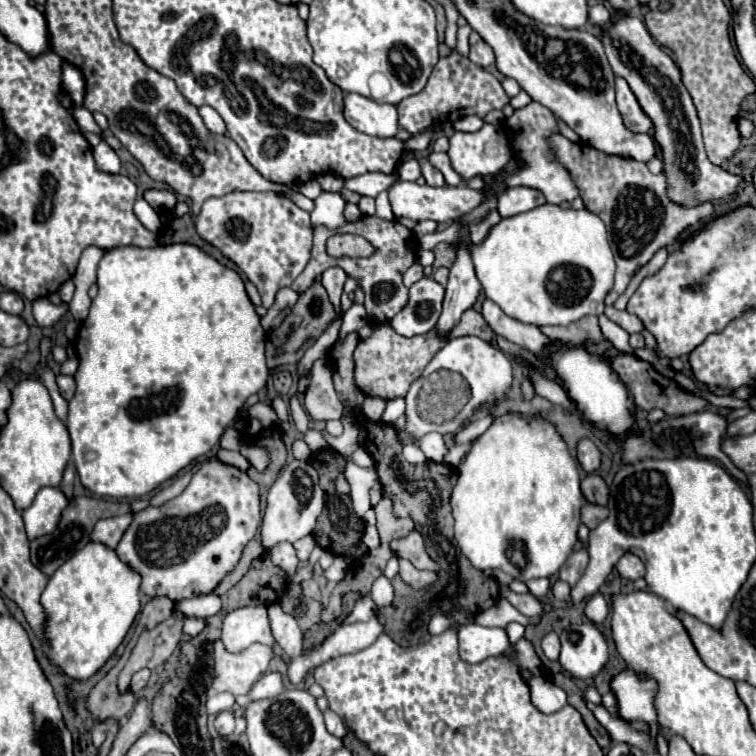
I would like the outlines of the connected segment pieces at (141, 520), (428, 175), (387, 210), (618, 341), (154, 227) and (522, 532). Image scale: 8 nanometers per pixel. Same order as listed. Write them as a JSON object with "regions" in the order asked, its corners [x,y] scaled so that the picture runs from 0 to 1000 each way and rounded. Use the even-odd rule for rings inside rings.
{"regions":[[[[269,608],[266,619],[253,630],[250,643],[229,661],[210,672],[194,669],[176,683],[173,696],[163,706],[155,735],[187,762],[187,783],[197,788],[221,788],[229,796],[276,786],[292,770],[292,765],[311,751],[321,725],[337,709],[345,693],[343,680],[343,643],[327,630],[327,624],[295,614],[290,608]]],[[[557,209],[554,214],[557,214],[560,235],[565,238],[567,246],[589,246],[589,235],[586,235],[586,230],[583,230],[578,222],[573,222],[573,220],[565,214],[565,209]]],[[[504,254],[499,262],[499,286],[504,286],[507,291],[520,291],[520,278],[517,278],[517,270],[512,265],[512,254]]],[[[795,415],[795,418],[792,418],[792,431],[795,431],[795,439],[803,444],[806,452],[811,452],[811,458],[813,458],[816,463],[835,466],[835,460],[832,460],[832,442],[829,442],[819,429],[813,429],[813,426],[806,423],[800,415]]],[[[184,262],[181,267],[179,267],[179,272],[176,272],[176,280],[179,280],[179,286],[181,286],[181,291],[197,304],[197,307],[208,307],[210,302],[213,302],[213,291],[210,291],[210,286],[208,286],[208,280],[189,265],[189,262]]],[[[671,548],[657,553],[652,563],[634,577],[634,582],[618,598],[618,608],[607,619],[607,635],[597,656],[602,712],[620,743],[639,757],[665,754],[687,770],[718,762],[726,765],[739,757],[763,720],[769,667],[771,656],[766,648],[763,611],[755,606],[750,587],[731,566],[731,561],[718,553],[700,556],[687,548]],[[679,717],[692,717],[694,722],[694,751],[681,749],[668,733]]]]}

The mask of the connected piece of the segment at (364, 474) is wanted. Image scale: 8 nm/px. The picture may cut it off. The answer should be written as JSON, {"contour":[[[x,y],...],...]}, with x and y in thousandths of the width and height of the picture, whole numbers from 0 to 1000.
{"contour":[[[470,614],[459,616],[459,627],[464,632],[462,638],[464,638],[464,653],[467,653],[470,680],[472,680],[472,685],[480,685],[480,680],[491,672],[488,669],[488,646],[493,640],[493,632],[499,632],[499,627],[491,627],[483,619],[472,619],[472,622],[470,619],[472,619]]]}

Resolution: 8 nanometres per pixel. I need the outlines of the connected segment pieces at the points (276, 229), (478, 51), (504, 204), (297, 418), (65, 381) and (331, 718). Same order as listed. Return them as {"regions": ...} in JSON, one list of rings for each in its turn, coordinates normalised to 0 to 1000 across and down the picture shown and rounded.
{"regions":[[[[306,254],[292,262],[276,262],[255,294],[258,307],[311,347],[340,378],[351,407],[361,402],[369,381],[388,376],[411,339],[414,299],[409,280],[366,254]]],[[[623,42],[620,48],[620,58],[623,58],[623,71],[620,79],[636,90],[644,90],[647,85],[655,82],[655,69],[647,58],[639,56],[639,50],[631,42]]],[[[684,246],[684,249],[673,249],[663,262],[660,262],[660,283],[665,288],[689,283],[689,280],[700,280],[710,272],[721,270],[721,259],[718,254],[708,251],[708,249],[694,249],[694,246]]],[[[392,522],[384,529],[382,544],[394,570],[403,574],[409,569],[409,550]]],[[[78,495],[75,497],[75,511],[78,511],[78,519],[81,519],[81,524],[86,529],[94,529],[97,526],[97,521],[99,521],[99,503],[97,503],[97,497]]],[[[430,939],[430,958],[433,958],[433,966],[438,968],[438,971],[446,971],[448,976],[454,976],[456,971],[459,971],[459,963],[456,963],[456,958],[454,958],[454,952],[440,942],[440,939]]]]}

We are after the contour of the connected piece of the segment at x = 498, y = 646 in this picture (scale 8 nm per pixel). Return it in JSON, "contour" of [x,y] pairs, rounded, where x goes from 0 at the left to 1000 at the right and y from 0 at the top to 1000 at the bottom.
{"contour":[[[618,823],[607,833],[607,868],[620,878],[634,878],[642,870],[663,868],[673,860],[673,844],[665,831],[639,831]]]}

